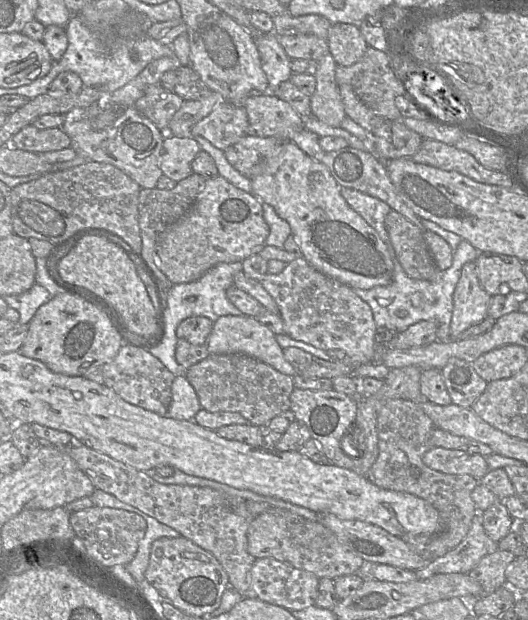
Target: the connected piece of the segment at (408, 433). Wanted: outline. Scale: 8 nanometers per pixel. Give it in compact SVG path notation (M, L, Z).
M406 399L384 401L377 410L378 457L367 475L380 488L413 494L437 509L442 519L442 527L437 534L405 539L427 561L445 555L466 537L477 515L471 494L480 483L470 475L446 474L424 464L422 457L432 448L434 428L434 423L418 403Z

